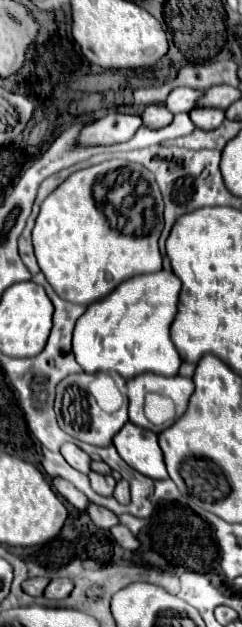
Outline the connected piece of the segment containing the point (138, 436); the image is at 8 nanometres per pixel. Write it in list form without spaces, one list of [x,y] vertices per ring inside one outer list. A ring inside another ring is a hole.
[[[126,423],[118,431],[114,447],[118,449],[120,457],[138,473],[150,479],[168,479],[158,437],[152,431],[144,431],[132,423]]]

